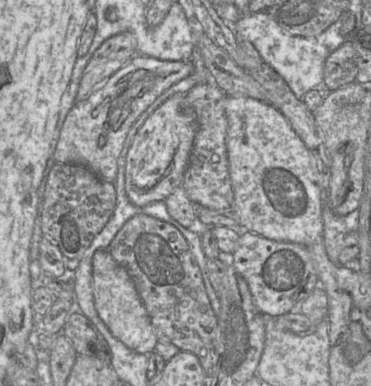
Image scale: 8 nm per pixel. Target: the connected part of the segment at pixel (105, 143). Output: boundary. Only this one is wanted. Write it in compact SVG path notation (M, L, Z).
M136 54L86 99L73 105L55 148L55 162L80 163L101 179L113 183L117 175L117 159L130 127L163 92L193 71L191 61L160 60Z

